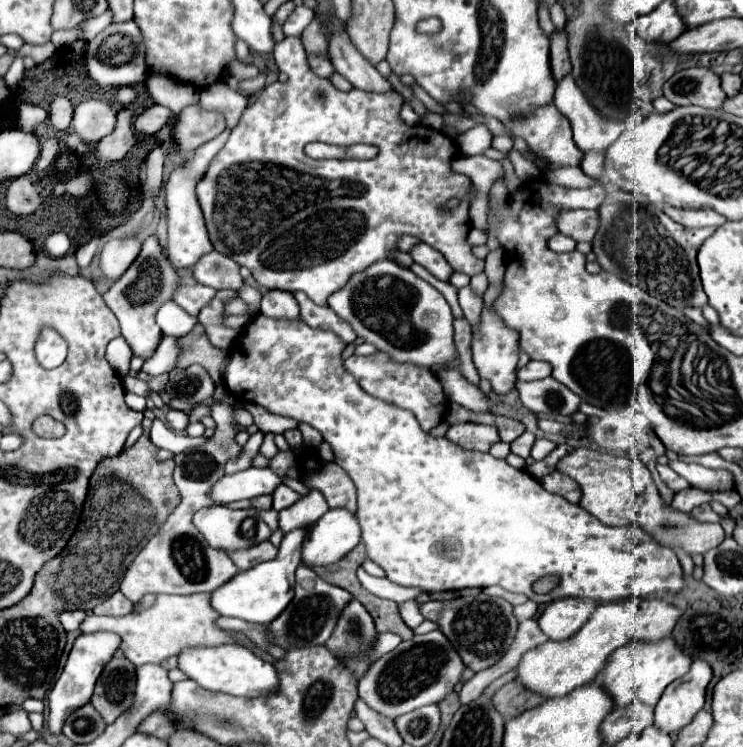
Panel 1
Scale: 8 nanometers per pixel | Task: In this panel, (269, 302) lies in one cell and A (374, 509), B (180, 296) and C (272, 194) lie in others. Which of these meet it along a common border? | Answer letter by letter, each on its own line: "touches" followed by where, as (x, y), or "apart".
A: touches (278, 318)
B: apart
C: touches (280, 289)

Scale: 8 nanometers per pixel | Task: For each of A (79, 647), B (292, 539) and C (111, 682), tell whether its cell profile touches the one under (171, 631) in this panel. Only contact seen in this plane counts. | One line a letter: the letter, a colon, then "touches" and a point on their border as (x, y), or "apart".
A: touches (105, 631)
B: touches (212, 606)
C: touches (130, 661)

